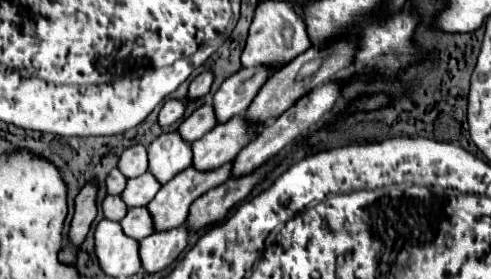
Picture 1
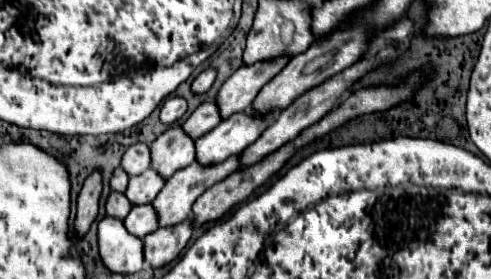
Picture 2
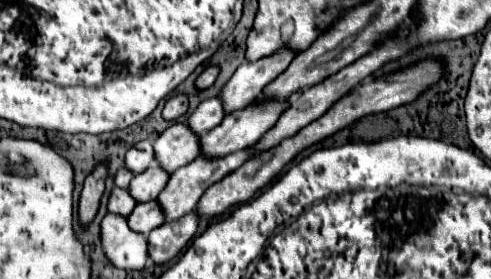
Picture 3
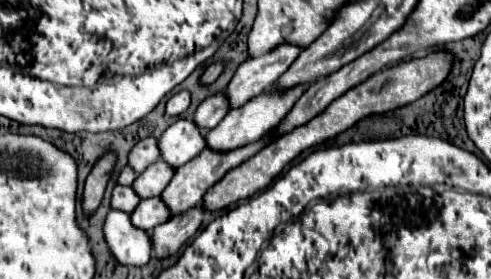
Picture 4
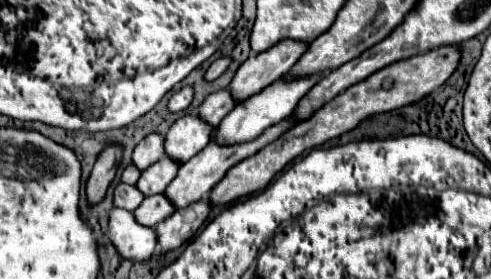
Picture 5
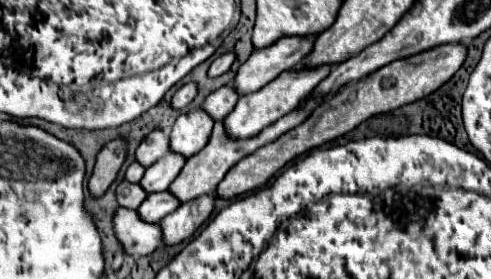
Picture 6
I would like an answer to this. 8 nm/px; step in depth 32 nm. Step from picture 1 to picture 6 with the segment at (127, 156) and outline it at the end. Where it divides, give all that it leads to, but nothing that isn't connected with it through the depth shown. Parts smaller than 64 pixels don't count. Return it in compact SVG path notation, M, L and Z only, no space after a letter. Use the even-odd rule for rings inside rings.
M154 130L150 132L140 146L136 148L136 160L138 164L142 164L144 168L152 166L156 160L160 160L164 154L168 154L168 134L164 134L162 130Z

